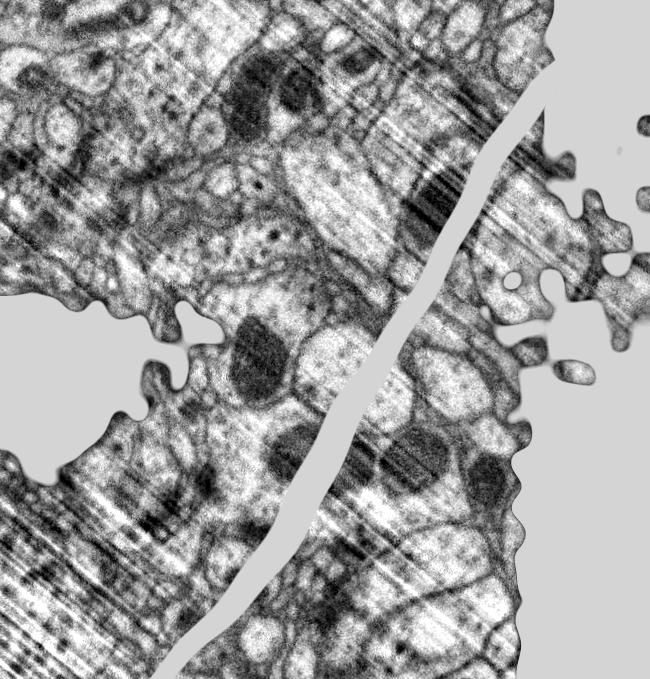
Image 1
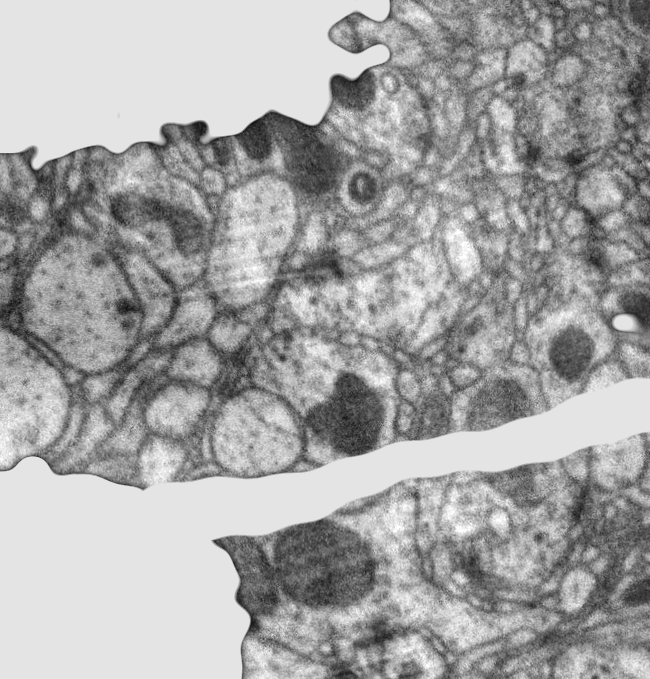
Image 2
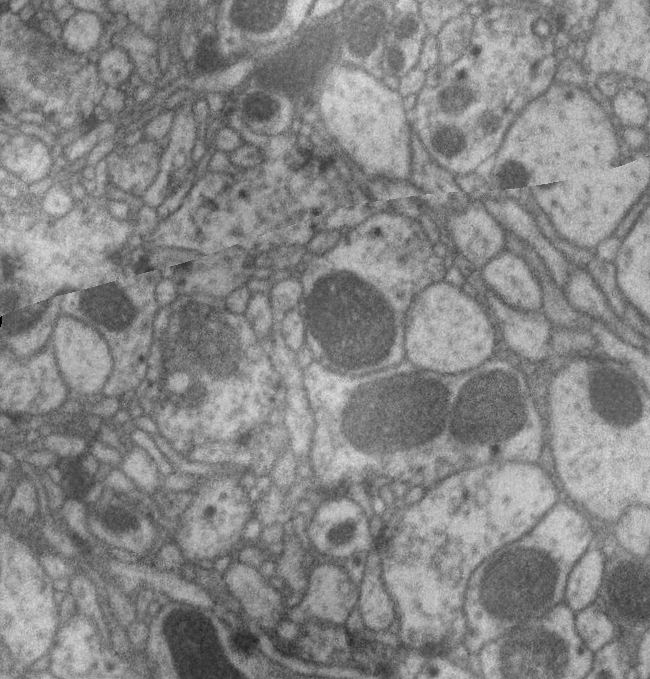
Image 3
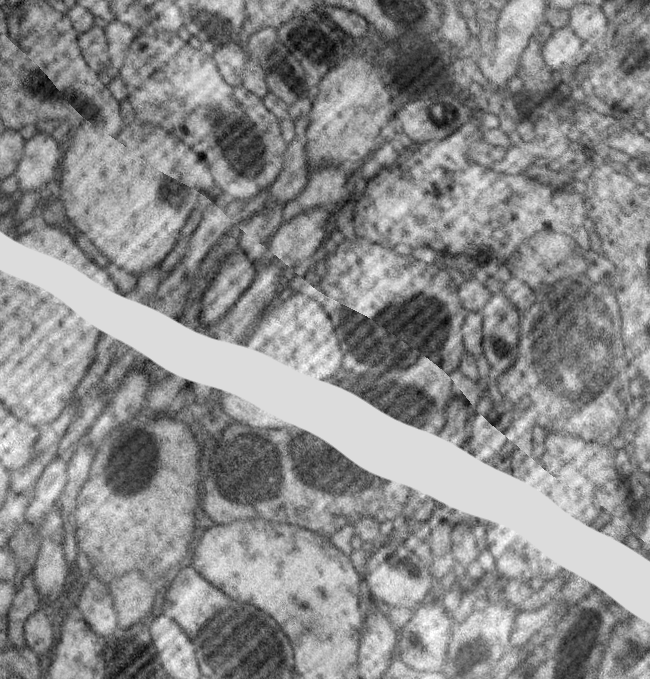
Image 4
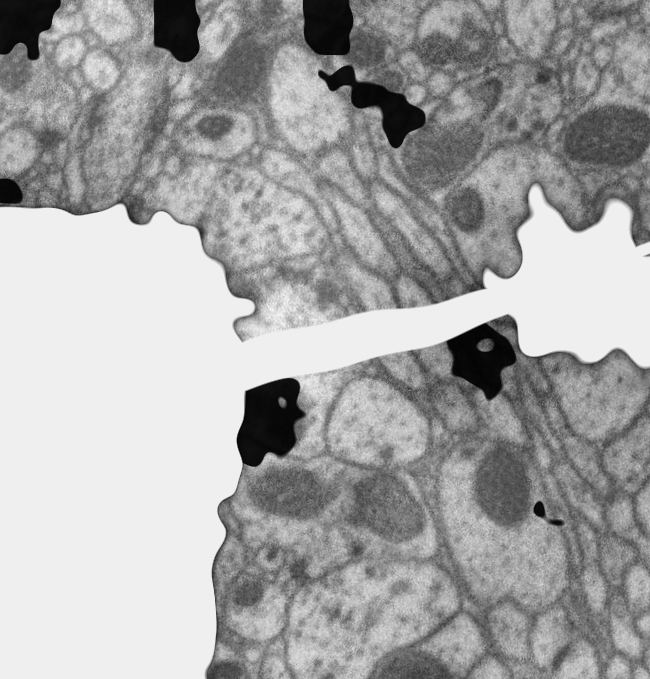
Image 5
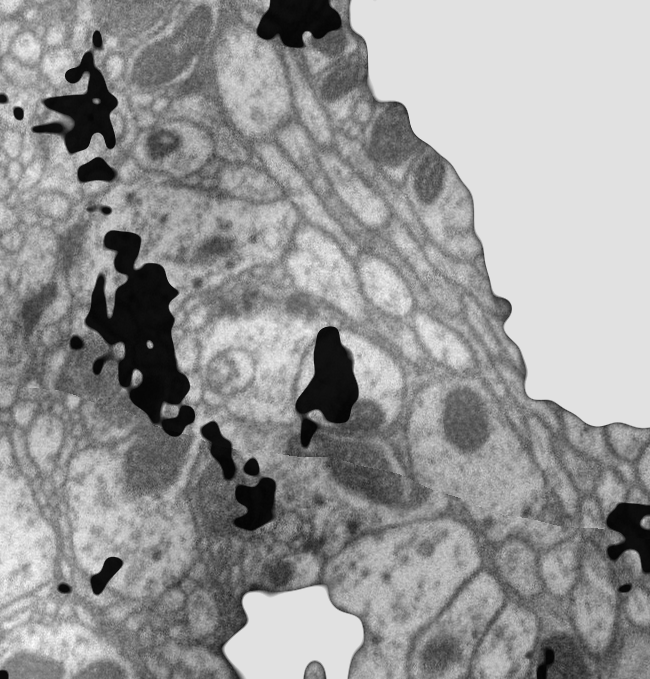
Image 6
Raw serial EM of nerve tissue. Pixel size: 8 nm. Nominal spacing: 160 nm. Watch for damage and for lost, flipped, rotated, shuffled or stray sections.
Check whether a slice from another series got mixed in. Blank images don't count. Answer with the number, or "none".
none

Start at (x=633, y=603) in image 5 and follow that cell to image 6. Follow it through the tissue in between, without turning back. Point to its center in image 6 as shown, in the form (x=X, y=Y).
(x=611, y=493)

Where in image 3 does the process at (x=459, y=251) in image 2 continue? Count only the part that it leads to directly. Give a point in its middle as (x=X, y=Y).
(x=177, y=164)

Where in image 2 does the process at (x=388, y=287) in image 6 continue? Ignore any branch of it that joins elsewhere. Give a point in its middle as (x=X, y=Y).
(x=172, y=413)

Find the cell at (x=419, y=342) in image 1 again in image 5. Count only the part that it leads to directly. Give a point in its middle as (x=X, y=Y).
(x=368, y=247)

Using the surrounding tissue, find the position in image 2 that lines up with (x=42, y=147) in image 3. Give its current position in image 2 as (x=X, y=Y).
(x=583, y=165)

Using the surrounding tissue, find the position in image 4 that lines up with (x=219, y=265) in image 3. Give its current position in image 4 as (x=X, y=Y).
(x=540, y=255)

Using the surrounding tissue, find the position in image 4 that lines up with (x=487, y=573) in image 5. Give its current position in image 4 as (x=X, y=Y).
(x=162, y=532)

